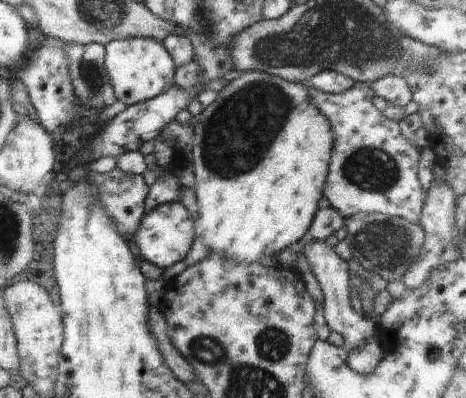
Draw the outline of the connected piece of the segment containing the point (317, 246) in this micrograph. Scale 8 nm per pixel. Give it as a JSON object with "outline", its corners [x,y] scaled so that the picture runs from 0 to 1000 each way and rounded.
{"outline":[[[667,603],[667,608],[655,618],[648,638],[659,646],[663,668],[667,671],[667,678],[693,734],[693,774],[700,812],[708,824],[708,834],[725,834],[736,844],[736,877],[751,884],[751,879],[766,874],[766,869],[775,869],[783,849],[792,844],[805,847],[807,819],[813,817],[815,796],[788,796],[762,784],[758,771],[753,771],[755,726],[751,719],[747,656],[727,646],[717,623],[700,618],[697,606]]]}

